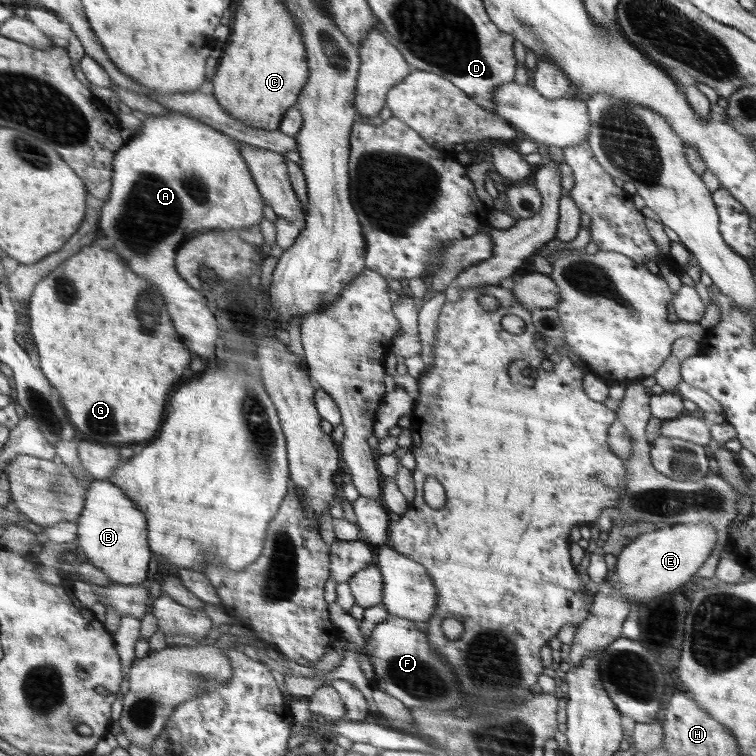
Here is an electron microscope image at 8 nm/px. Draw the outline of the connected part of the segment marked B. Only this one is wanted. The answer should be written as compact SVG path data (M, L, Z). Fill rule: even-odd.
M94 479L89 486L85 508L77 518L76 548L82 550L88 563L107 574L117 584L140 584L152 574L152 552L146 542L146 518L134 500L118 485L107 479Z

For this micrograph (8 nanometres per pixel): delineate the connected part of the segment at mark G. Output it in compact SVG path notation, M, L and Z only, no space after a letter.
M86 246L82 248L76 256L72 256L66 264L60 264L60 268L56 268L50 272L50 276L40 280L29 298L28 306L29 327L31 335L36 343L36 352L39 355L39 369L46 375L50 384L59 392L59 397L63 403L63 407L67 412L67 418L75 427L76 438L81 441L89 441L94 444L140 444L146 442L150 438L156 438L156 432L162 424L162 414L166 408L166 398L170 394L170 390L182 380L186 366L192 360L192 354L188 348L184 348L178 340L178 334L174 332L174 326L168 318L166 312L166 304L164 304L164 296L154 286L150 286L146 280L138 278L136 274L132 274L124 262L120 260L120 256L116 252L108 252L102 250L100 246Z

